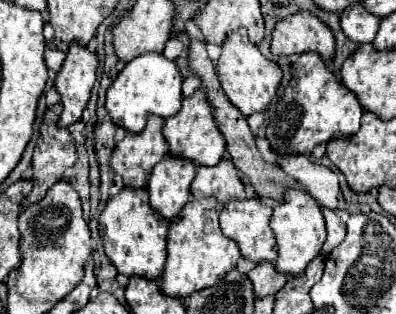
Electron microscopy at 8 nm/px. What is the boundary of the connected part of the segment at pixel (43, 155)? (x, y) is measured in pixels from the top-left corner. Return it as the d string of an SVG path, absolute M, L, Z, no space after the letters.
M58 103L58 105L50 107L50 109L46 109L46 113L44 113L44 125L42 125L42 129L40 129L40 141L38 141L36 151L34 151L34 157L32 157L32 167L34 167L32 181L34 181L34 189L32 189L30 195L24 199L26 205L40 201L40 199L46 195L46 191L48 191L56 181L60 181L60 179L64 177L66 169L76 163L76 157L78 157L78 153L76 153L76 141L72 139L68 127L58 127L60 111L62 111L62 107L60 107L60 103Z

